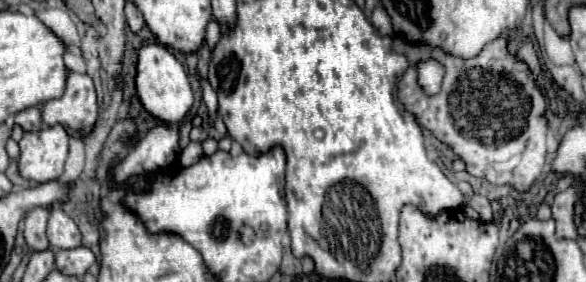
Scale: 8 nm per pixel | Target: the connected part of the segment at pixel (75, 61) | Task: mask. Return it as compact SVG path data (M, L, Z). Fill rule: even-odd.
M66 45L64 61L66 61L66 67L68 67L70 71L76 71L76 73L84 73L84 71L86 71L82 51L80 51L78 47L74 47L74 45Z

